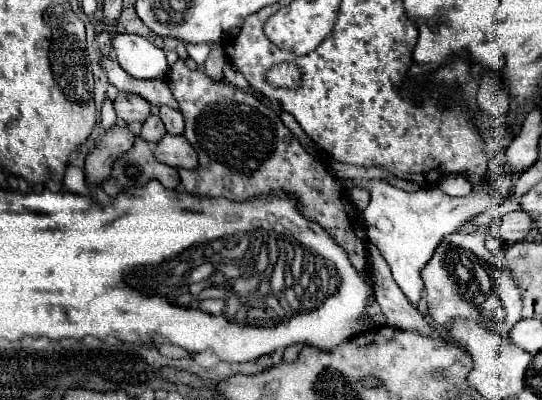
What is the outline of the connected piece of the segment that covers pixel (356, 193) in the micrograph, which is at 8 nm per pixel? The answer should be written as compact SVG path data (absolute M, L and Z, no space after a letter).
M353 188L349 192L349 198L351 198L353 206L357 206L357 210L363 210L369 204L369 192L365 192L363 188Z

